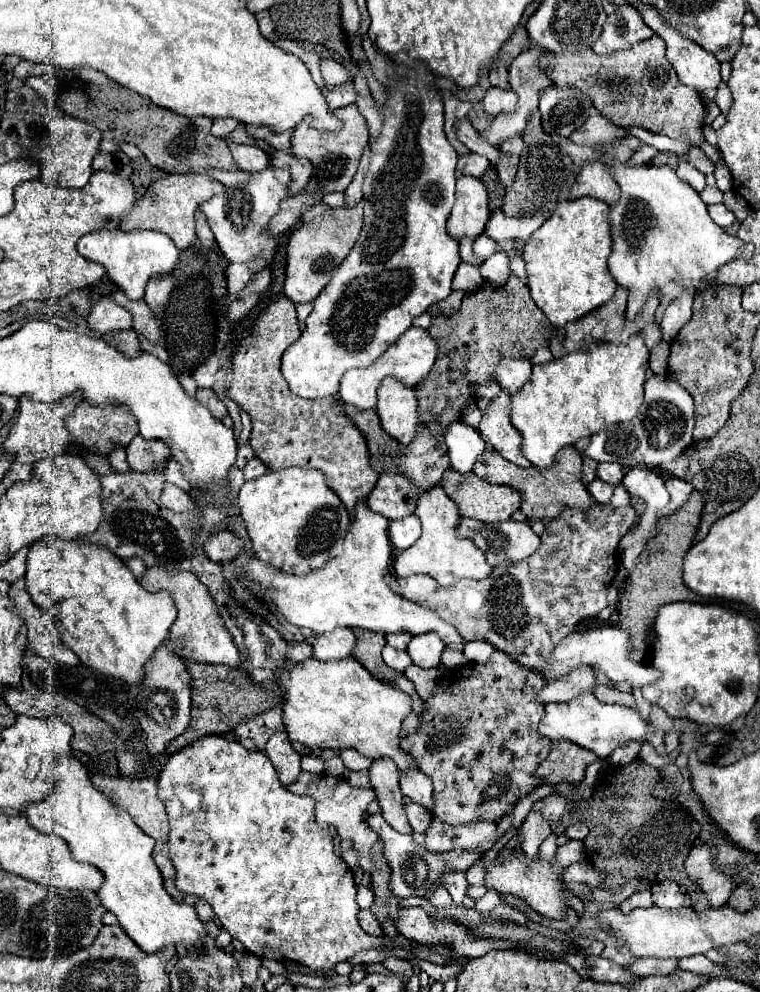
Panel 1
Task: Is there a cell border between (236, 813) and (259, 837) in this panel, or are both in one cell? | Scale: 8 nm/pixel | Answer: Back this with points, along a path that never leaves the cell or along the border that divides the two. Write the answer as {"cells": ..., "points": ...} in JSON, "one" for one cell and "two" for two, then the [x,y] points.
{"cells":"one","points":[[250,826]]}

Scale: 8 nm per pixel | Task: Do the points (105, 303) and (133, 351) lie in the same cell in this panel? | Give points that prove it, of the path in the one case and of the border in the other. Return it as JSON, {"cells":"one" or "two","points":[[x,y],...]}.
{"cells":"two","points":[[104,338],[107,335],[110,335],[111,333],[126,331],[132,328]]}

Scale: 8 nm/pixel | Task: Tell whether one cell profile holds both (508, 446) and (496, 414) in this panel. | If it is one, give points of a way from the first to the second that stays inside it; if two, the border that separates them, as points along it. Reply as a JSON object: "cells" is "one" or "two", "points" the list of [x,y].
{"cells":"one","points":[[502,443]]}

